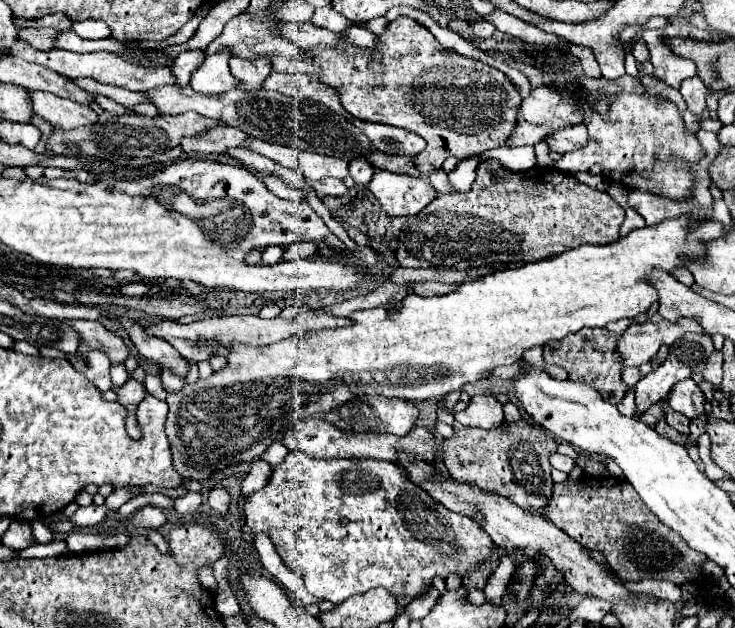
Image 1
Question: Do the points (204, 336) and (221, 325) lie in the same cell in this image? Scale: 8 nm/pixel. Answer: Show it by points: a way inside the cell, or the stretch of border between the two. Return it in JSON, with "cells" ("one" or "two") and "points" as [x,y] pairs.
{"cells":"one","points":[[212,329]]}

